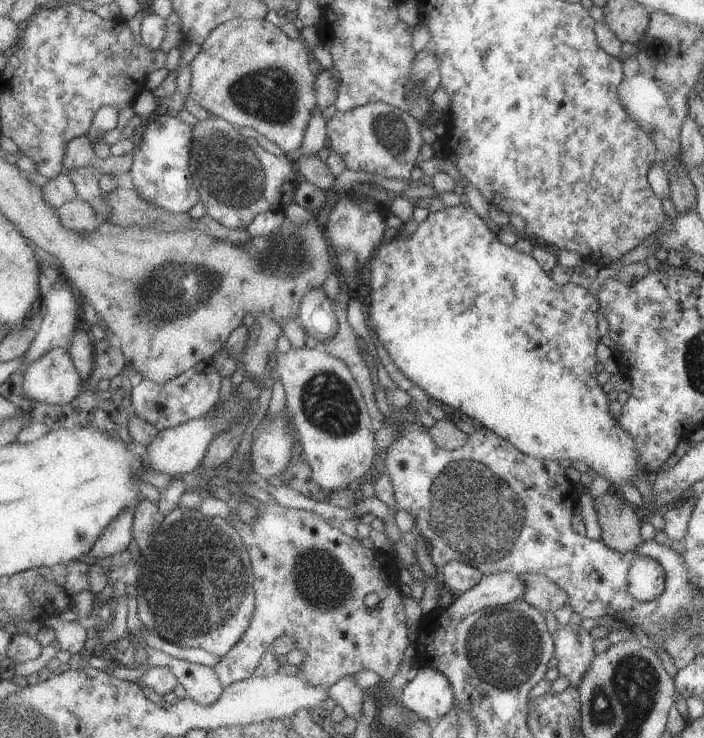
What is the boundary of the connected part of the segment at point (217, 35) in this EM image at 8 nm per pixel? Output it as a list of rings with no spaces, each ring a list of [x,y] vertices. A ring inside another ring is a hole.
[[[232,19],[226,21],[224,24],[217,26],[209,35],[208,38],[200,45],[198,54],[195,56],[193,61],[190,63],[191,68],[191,87],[189,90],[189,97],[197,102],[202,108],[205,108],[211,115],[222,117],[227,120],[230,124],[233,124],[238,129],[246,126],[246,128],[254,128],[257,134],[262,134],[269,138],[272,142],[275,142],[286,154],[287,157],[291,158],[296,156],[303,143],[303,136],[308,126],[313,110],[316,108],[316,93],[315,93],[315,82],[316,77],[312,70],[310,70],[310,61],[313,60],[313,56],[308,49],[307,44],[303,38],[291,39],[287,34],[284,34],[280,27],[269,23],[266,19],[262,20],[240,20]]]

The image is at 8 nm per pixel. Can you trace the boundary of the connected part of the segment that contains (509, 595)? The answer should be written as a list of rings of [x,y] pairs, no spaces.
[[[506,571],[485,575],[475,587],[453,595],[452,603],[444,609],[444,612],[446,616],[458,622],[478,610],[505,605],[521,599],[524,589],[525,583],[517,574]]]

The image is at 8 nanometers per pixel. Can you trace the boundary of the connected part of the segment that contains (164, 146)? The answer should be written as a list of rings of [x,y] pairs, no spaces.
[[[176,113],[153,115],[137,145],[129,174],[134,190],[144,201],[155,207],[173,212],[187,213],[199,201],[189,167],[192,127]]]

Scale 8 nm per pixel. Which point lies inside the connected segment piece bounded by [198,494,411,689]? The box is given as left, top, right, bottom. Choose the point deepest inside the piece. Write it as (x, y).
(311, 579)

